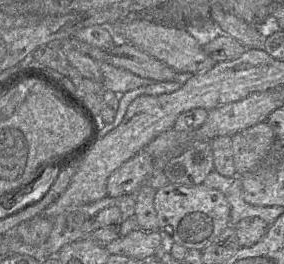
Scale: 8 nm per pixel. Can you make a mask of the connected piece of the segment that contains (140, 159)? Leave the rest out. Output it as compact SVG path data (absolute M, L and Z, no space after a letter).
M140 150L108 178L107 196L118 197L139 190L152 173L153 158Z

